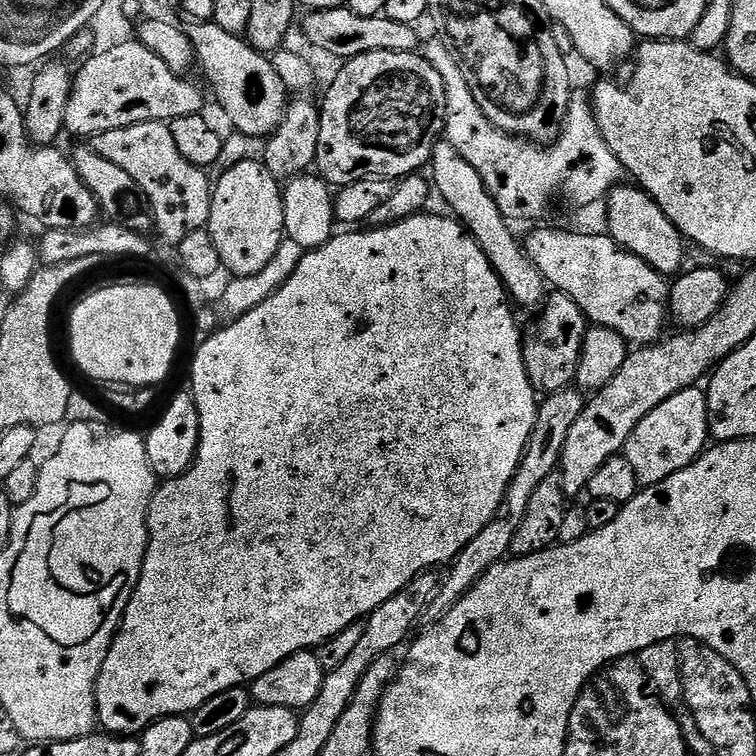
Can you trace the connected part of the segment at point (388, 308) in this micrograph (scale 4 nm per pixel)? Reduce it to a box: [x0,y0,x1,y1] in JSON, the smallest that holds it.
[96,214,538,738]

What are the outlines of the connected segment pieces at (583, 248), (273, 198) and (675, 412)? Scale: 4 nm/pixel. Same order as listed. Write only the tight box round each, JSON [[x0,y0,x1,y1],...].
[[522,228,670,346],[206,158,286,277],[622,386,709,486]]

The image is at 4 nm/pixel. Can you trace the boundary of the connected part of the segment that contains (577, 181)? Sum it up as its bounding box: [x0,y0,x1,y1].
[422,39,625,222]

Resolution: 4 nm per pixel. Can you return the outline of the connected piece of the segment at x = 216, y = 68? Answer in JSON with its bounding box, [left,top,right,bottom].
[186,22,290,138]

